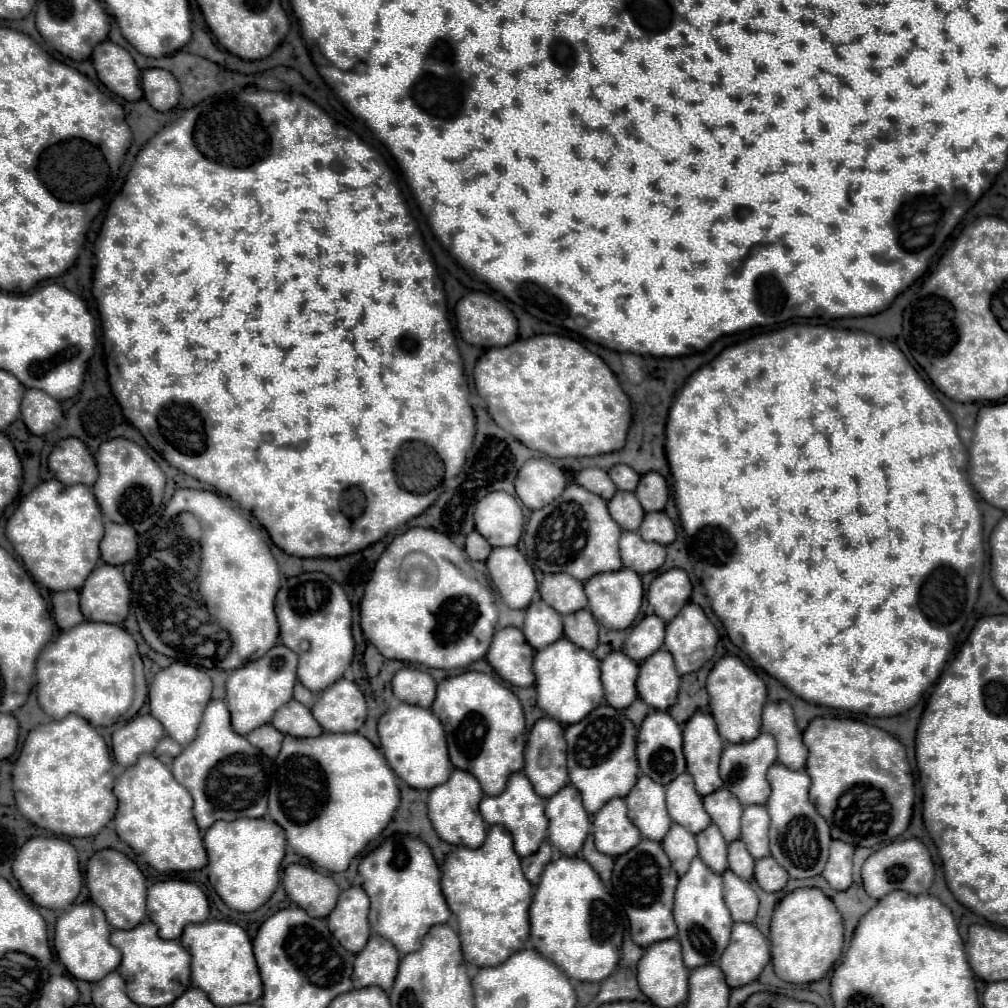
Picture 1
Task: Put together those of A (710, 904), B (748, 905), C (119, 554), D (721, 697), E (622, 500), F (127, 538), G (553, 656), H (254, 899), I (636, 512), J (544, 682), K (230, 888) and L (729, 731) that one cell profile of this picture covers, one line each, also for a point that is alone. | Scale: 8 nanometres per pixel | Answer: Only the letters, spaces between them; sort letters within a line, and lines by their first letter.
A
B
C F
D L
E I
G J
H K

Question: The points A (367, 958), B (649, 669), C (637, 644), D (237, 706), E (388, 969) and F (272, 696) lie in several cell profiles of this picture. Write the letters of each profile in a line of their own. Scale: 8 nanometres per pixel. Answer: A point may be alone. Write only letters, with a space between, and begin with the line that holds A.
A E
B
C
D F

